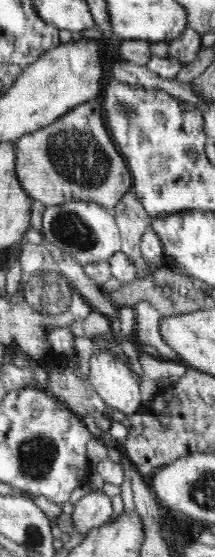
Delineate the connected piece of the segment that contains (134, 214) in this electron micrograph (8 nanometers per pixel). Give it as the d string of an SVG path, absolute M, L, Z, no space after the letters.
M132 190L124 194L113 213L121 232L121 251L134 263L140 279L144 279L151 269L141 253L140 240L150 227L151 218Z

